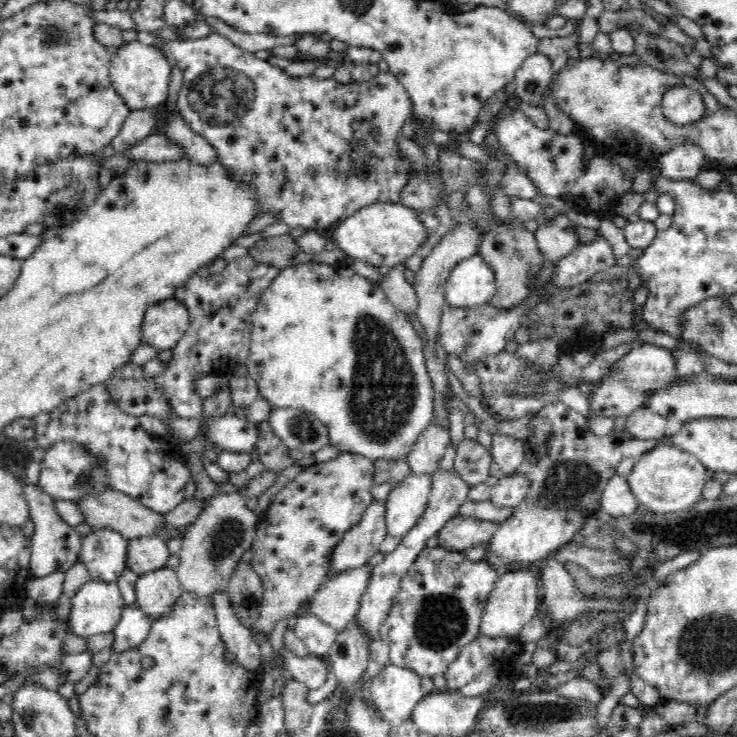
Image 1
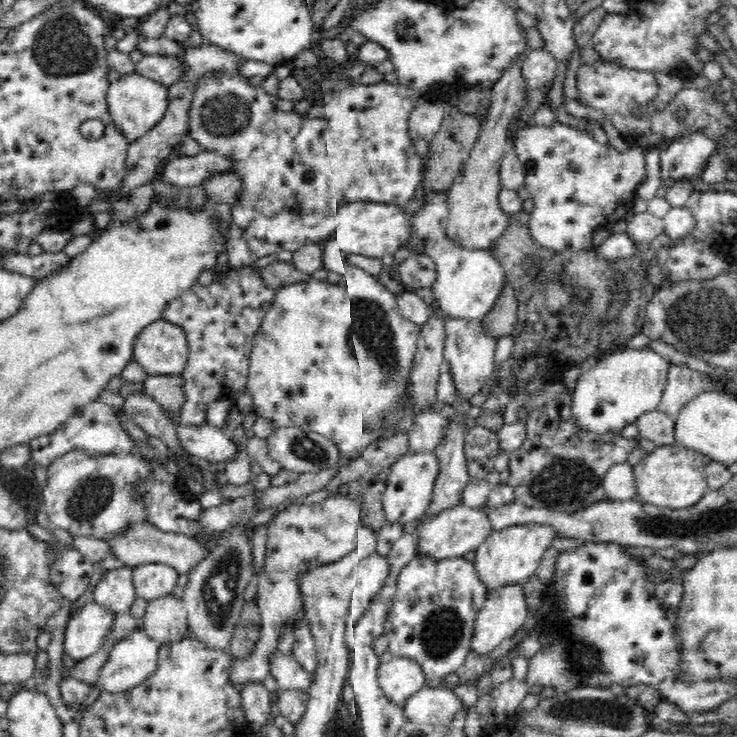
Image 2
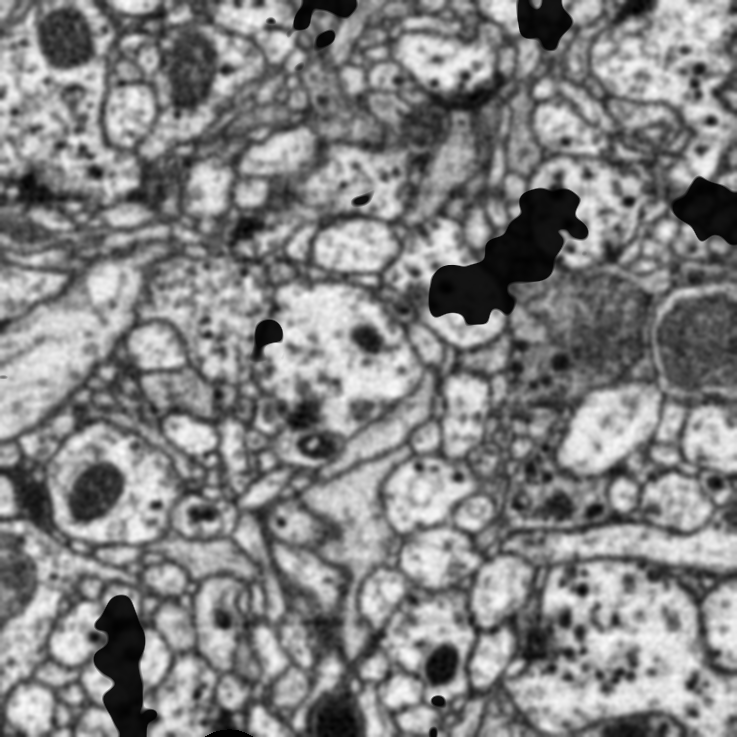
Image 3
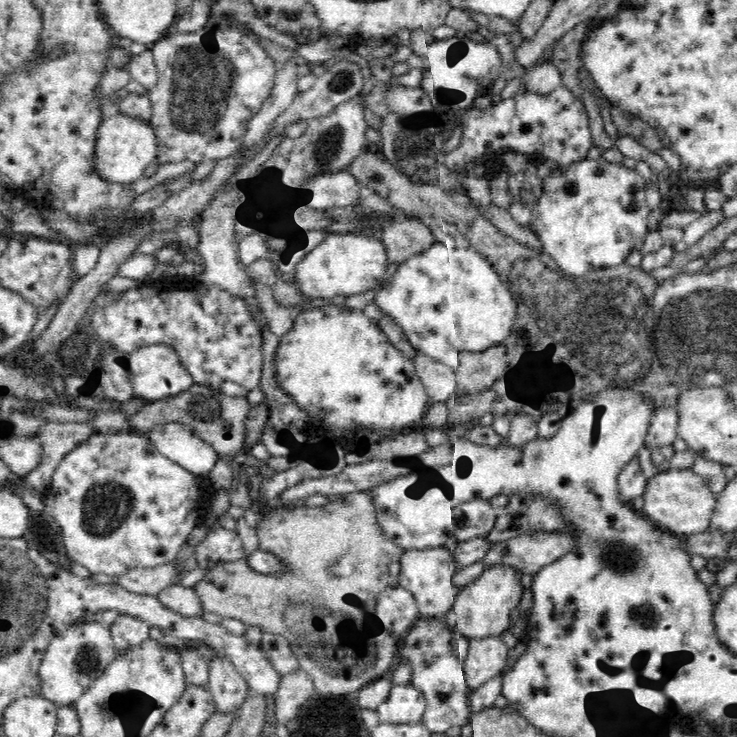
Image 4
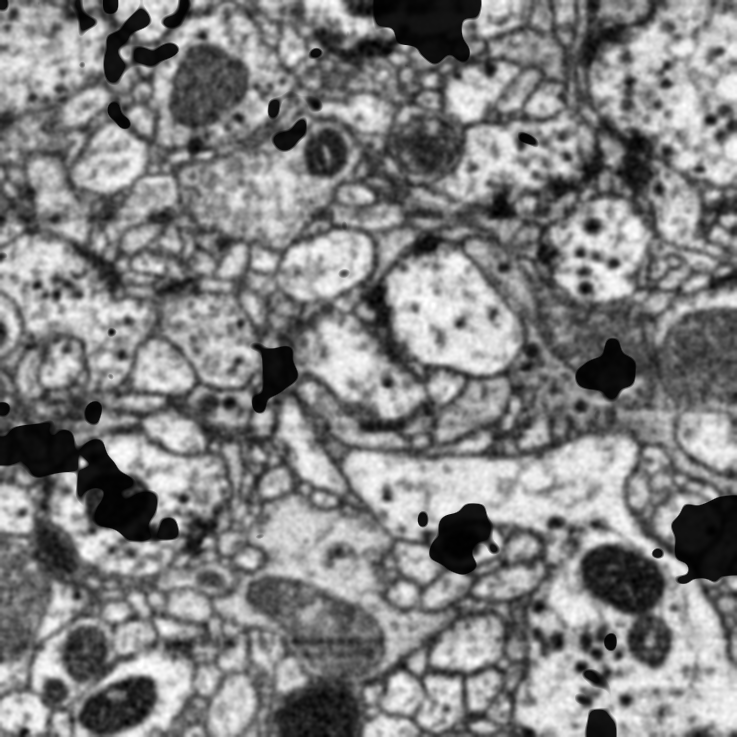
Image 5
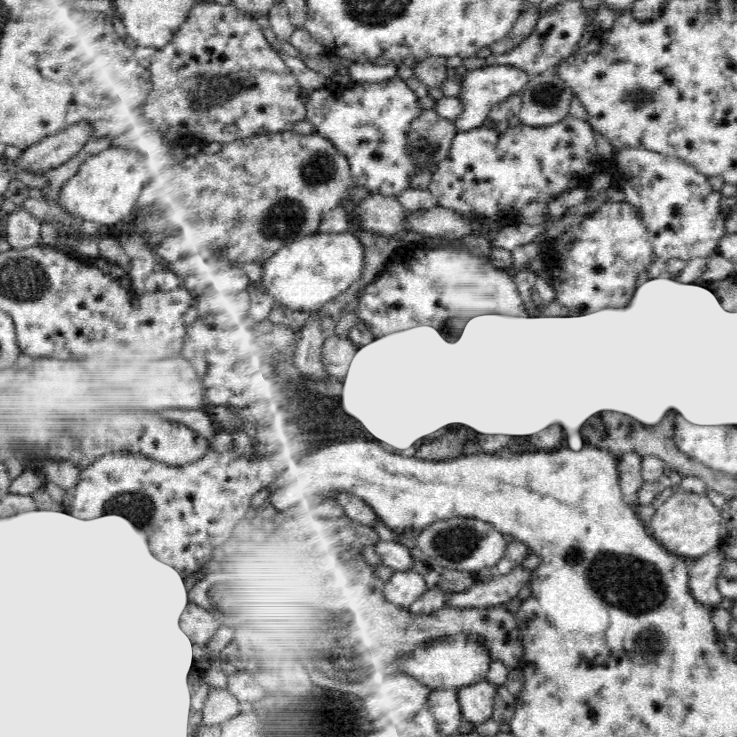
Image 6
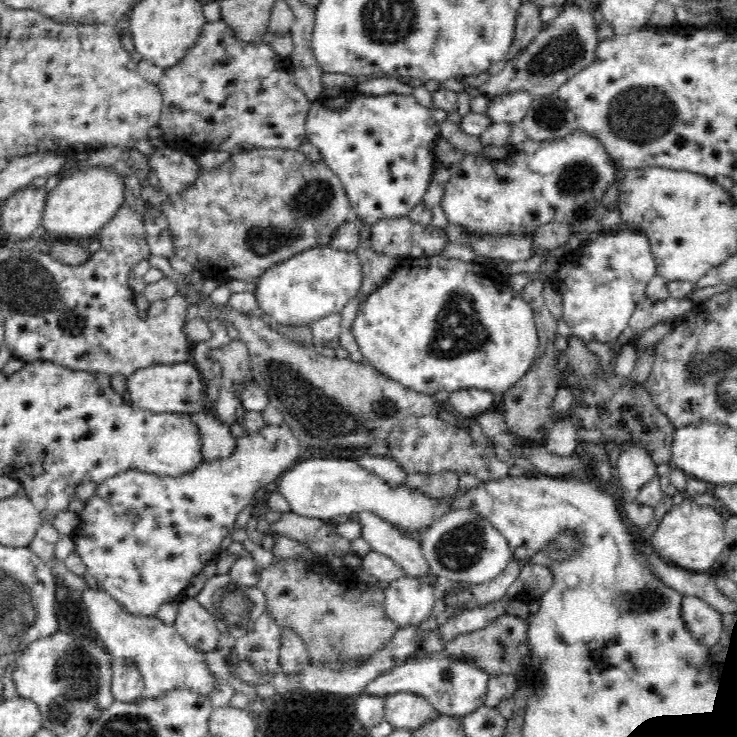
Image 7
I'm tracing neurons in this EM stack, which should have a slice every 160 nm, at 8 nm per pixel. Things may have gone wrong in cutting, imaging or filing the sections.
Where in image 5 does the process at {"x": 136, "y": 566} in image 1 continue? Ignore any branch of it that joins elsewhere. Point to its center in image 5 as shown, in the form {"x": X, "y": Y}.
{"x": 188, "y": 607}

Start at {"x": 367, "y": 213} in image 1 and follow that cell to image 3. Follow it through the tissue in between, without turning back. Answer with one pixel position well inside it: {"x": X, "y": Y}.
{"x": 354, "y": 246}

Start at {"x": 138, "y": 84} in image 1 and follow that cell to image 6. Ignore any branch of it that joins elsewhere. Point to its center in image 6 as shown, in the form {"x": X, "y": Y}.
{"x": 105, "y": 191}

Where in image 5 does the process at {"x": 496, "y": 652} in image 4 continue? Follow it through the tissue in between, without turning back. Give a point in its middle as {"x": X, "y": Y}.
{"x": 481, "y": 690}

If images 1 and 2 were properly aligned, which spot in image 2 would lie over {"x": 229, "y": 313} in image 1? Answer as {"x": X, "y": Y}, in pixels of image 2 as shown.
{"x": 230, "y": 325}

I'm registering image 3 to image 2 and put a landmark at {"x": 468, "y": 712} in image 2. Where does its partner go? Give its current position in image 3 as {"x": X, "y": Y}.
{"x": 469, "y": 724}

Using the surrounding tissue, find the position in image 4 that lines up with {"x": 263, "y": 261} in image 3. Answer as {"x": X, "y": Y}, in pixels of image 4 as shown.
{"x": 265, "y": 274}

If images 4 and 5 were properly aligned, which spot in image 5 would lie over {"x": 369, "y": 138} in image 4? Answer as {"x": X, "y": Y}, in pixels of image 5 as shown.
{"x": 367, "y": 125}

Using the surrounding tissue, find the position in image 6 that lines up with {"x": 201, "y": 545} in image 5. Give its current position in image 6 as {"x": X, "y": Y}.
{"x": 204, "y": 551}

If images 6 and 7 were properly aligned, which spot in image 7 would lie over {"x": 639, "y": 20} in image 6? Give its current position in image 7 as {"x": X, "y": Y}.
{"x": 642, "y": 26}

